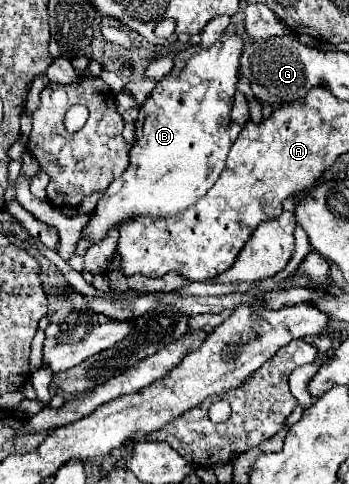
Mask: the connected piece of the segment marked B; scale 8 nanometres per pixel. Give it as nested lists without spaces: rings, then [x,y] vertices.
[[[237,34],[221,36],[211,48],[193,54],[181,72],[165,76],[139,108],[135,144],[129,168],[103,192],[97,210],[83,230],[91,242],[101,240],[111,226],[121,226],[137,214],[171,216],[193,206],[225,170],[231,148],[227,134],[237,86],[243,40]]]

